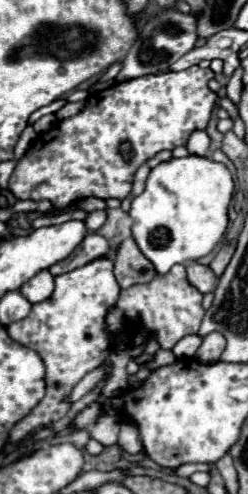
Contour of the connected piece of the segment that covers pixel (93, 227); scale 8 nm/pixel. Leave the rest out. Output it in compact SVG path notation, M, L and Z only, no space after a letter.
M95 210L95 212L91 212L91 214L87 216L85 224L87 224L87 228L89 228L91 232L97 232L97 230L105 224L105 220L107 220L107 212L105 212L105 210Z

